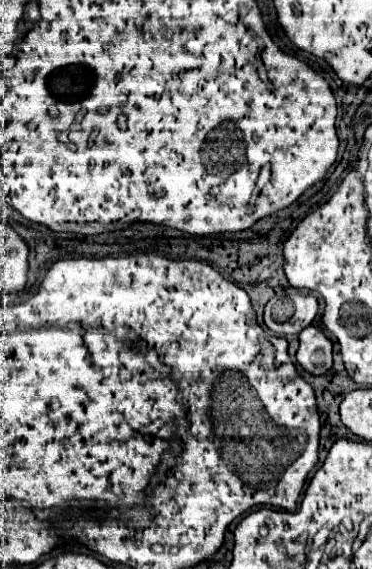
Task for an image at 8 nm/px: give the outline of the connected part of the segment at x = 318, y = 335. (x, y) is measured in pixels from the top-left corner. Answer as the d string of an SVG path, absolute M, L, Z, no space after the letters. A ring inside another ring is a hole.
M314 325L306 327L300 335L296 361L312 375L324 375L332 367L332 341Z

